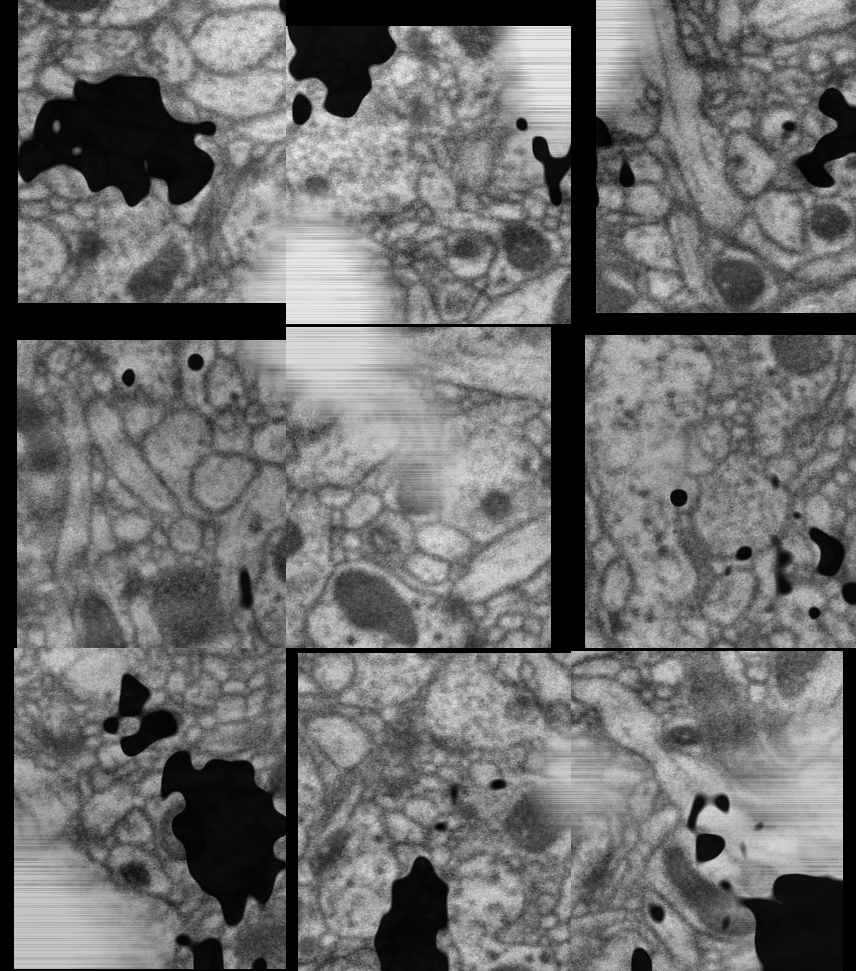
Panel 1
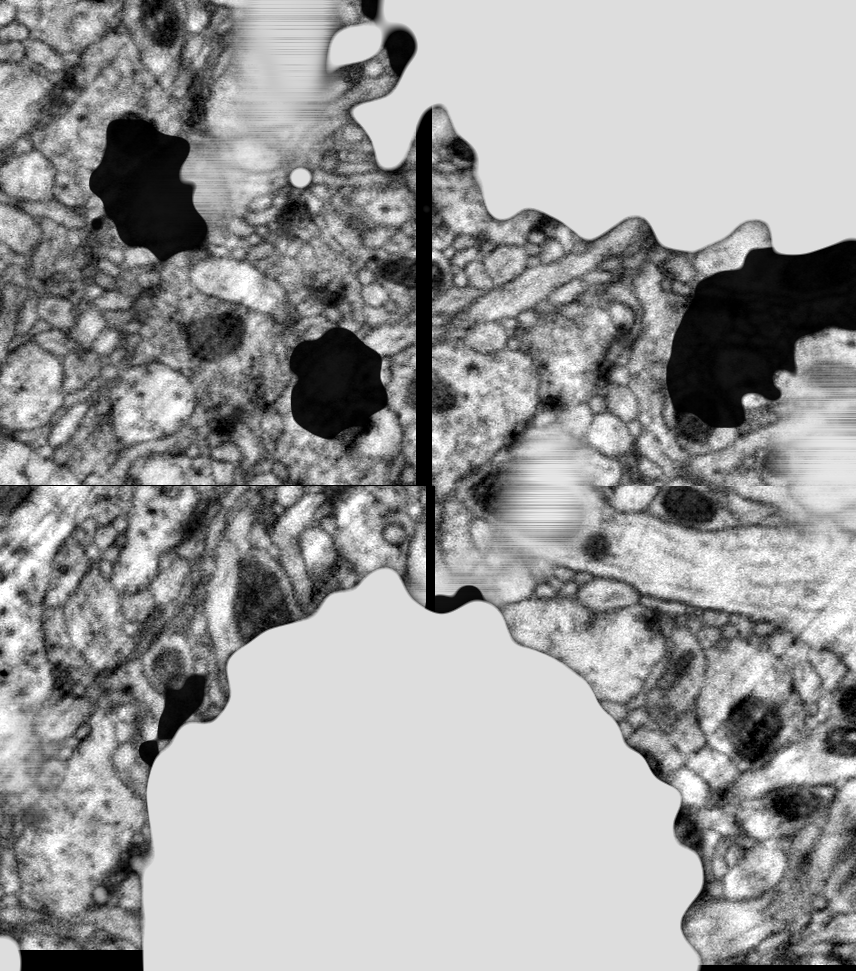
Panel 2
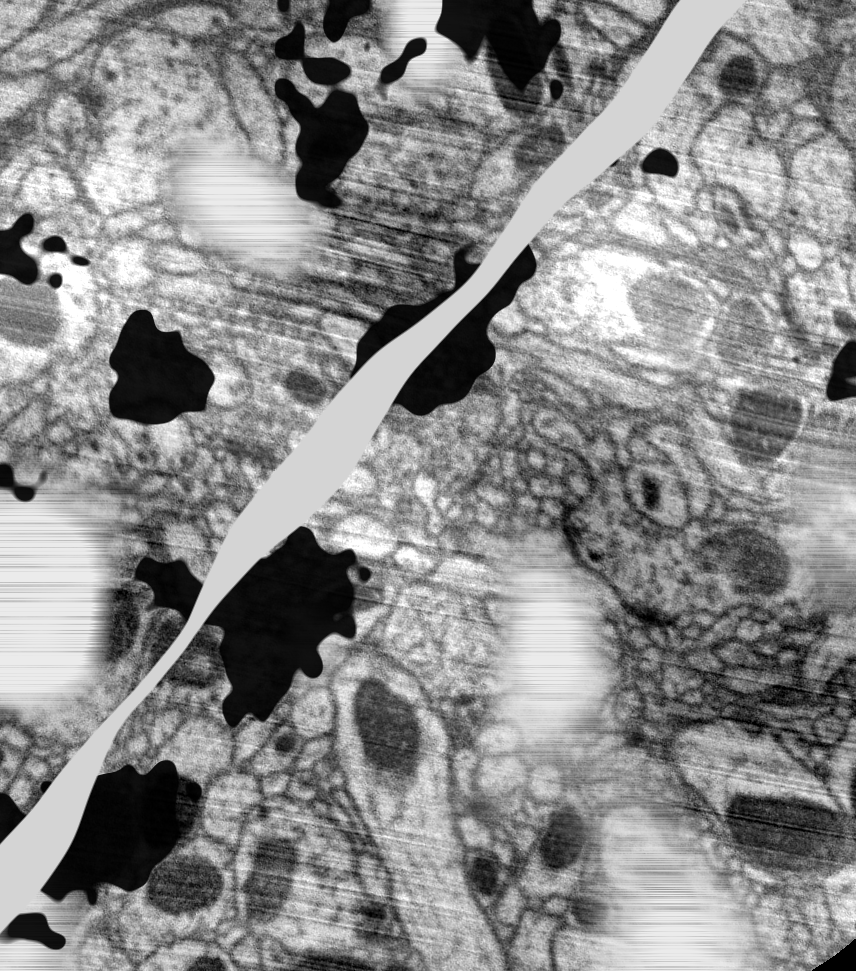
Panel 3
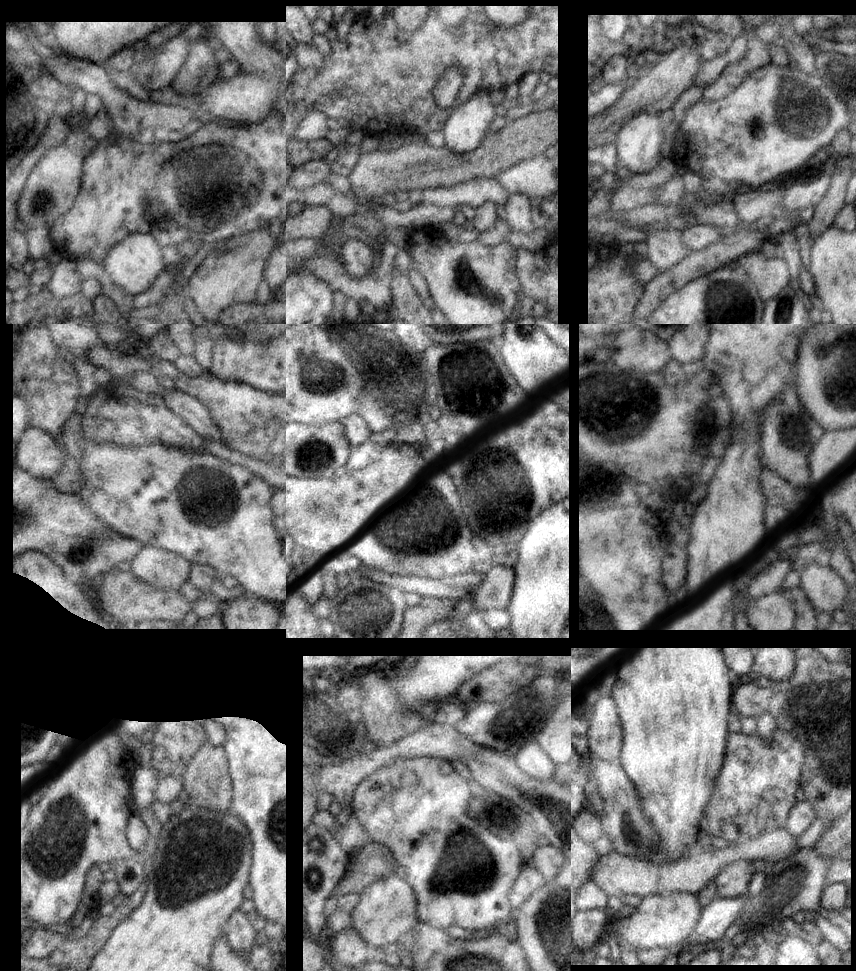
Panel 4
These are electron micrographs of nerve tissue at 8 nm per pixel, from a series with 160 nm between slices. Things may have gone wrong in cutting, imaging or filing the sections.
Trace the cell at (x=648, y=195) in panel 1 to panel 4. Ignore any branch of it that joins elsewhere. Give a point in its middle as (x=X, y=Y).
(x=768, y=616)

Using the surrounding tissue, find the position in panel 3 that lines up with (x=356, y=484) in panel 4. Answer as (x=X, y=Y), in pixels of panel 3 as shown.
(x=11, y=724)

